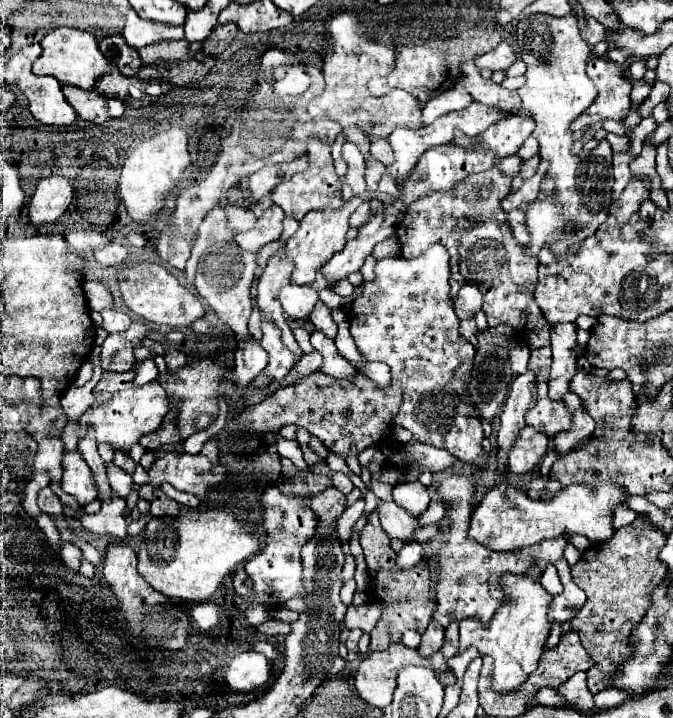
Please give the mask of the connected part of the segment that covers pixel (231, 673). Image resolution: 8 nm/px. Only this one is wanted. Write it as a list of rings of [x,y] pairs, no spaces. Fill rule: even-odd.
[[[242,652],[226,668],[224,682],[232,692],[252,692],[272,678],[272,666],[258,652]]]

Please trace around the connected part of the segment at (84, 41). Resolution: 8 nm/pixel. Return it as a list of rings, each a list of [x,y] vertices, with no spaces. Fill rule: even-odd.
[[[60,26],[60,28],[50,30],[42,38],[40,46],[42,46],[42,56],[34,62],[32,72],[44,74],[44,76],[54,76],[60,84],[72,84],[72,86],[78,86],[84,90],[92,90],[98,76],[112,72],[110,62],[100,52],[96,36],[92,32],[70,28],[70,26]]]

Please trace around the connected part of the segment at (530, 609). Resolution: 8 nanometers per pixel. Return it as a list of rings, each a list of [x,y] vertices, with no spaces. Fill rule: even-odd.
[[[530,568],[522,576],[504,574],[502,586],[504,586],[504,592],[510,596],[510,600],[496,610],[496,614],[488,626],[482,626],[472,618],[460,622],[458,654],[468,650],[470,646],[474,646],[480,656],[490,656],[494,660],[492,678],[490,678],[492,690],[506,694],[506,692],[518,690],[538,666],[544,642],[550,634],[550,624],[548,624],[546,612],[548,612],[548,604],[550,604],[552,596],[540,586],[538,568]]]

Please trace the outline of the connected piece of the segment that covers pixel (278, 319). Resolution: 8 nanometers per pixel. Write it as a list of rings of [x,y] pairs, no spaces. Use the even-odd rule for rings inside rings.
[[[276,252],[274,256],[270,256],[266,268],[264,268],[264,274],[262,278],[258,280],[258,292],[256,292],[256,300],[258,300],[258,306],[260,306],[260,312],[264,316],[270,316],[276,326],[282,330],[282,340],[284,344],[296,352],[296,360],[300,360],[302,352],[292,336],[292,330],[286,322],[286,316],[284,316],[284,310],[278,302],[278,292],[284,284],[290,282],[290,276],[292,276],[292,270],[294,270],[294,262],[290,260],[290,256],[286,256],[286,252]]]

